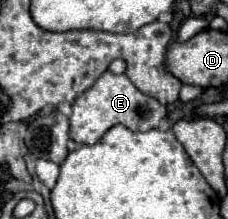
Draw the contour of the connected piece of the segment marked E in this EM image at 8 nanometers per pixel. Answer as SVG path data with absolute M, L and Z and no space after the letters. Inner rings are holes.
M109 70L99 76L99 80L83 92L75 102L73 102L73 114L69 116L71 122L71 138L79 144L93 146L101 140L101 136L113 128L115 124L123 124L131 130L153 130L157 128L159 120L167 114L165 106L137 90L137 86L125 76L125 74L111 74Z

